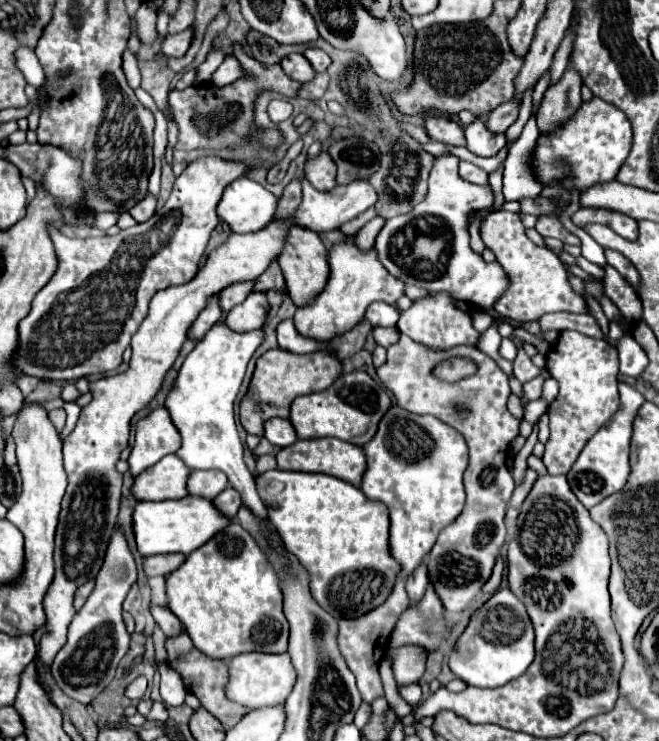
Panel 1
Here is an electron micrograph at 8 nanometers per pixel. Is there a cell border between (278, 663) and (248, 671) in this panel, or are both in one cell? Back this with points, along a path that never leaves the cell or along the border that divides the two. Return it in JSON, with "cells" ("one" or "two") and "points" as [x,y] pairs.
{"cells":"one","points":[[265,676]]}

